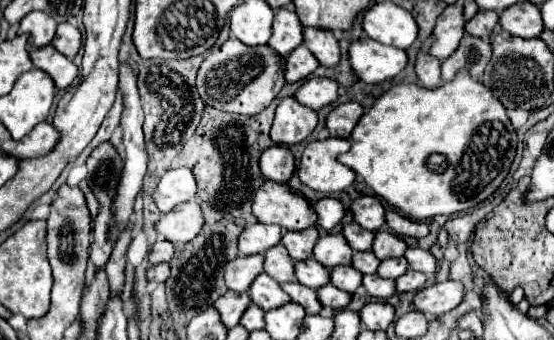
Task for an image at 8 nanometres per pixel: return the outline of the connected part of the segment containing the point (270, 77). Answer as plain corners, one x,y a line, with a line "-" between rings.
230,38
222,46
212,48
204,58
198,70
196,88
208,106
252,116
262,112
274,100
274,78
278,70
278,54
270,46
246,46
240,40

